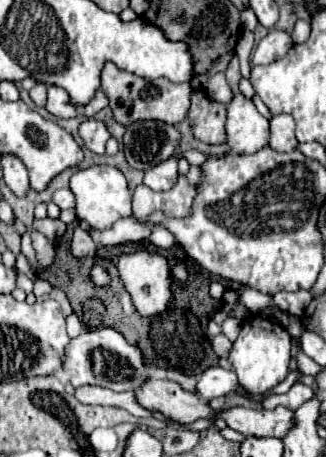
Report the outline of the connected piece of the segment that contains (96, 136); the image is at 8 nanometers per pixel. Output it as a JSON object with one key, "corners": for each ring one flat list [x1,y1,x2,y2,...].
{"corners":[[89,118,85,120,81,126,79,126,79,134,81,138,85,140,85,146,95,152,95,154,105,154,105,144,107,140,111,138,107,126,95,118]]}

